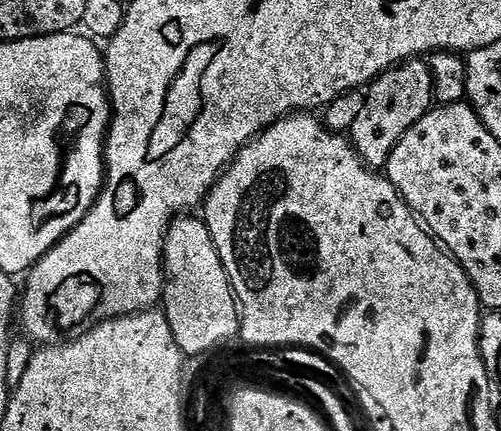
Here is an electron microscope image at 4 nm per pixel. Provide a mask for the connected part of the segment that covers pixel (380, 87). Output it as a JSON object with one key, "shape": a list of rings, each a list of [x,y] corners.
{"shape":[[[409,58],[398,66],[391,66],[385,74],[373,80],[367,87],[362,113],[359,114],[358,120],[354,120],[354,128],[350,132],[352,147],[356,150],[361,162],[377,172],[383,171],[388,165],[394,144],[398,144],[398,140],[402,140],[402,136],[406,136],[406,132],[410,132],[410,128],[414,128],[414,124],[418,124],[418,120],[422,120],[422,116],[426,116],[433,106],[432,74],[427,61]]]}

